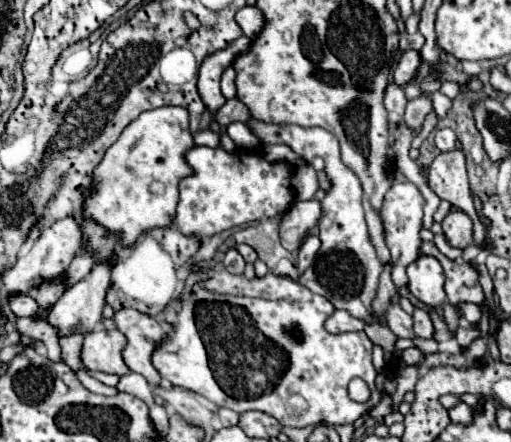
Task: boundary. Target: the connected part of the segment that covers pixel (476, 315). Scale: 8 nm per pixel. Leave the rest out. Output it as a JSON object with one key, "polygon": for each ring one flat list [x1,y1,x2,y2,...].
{"polygon":[[460,304,460,314,472,324,472,326,478,326,480,318,482,318,482,310,478,304]]}

